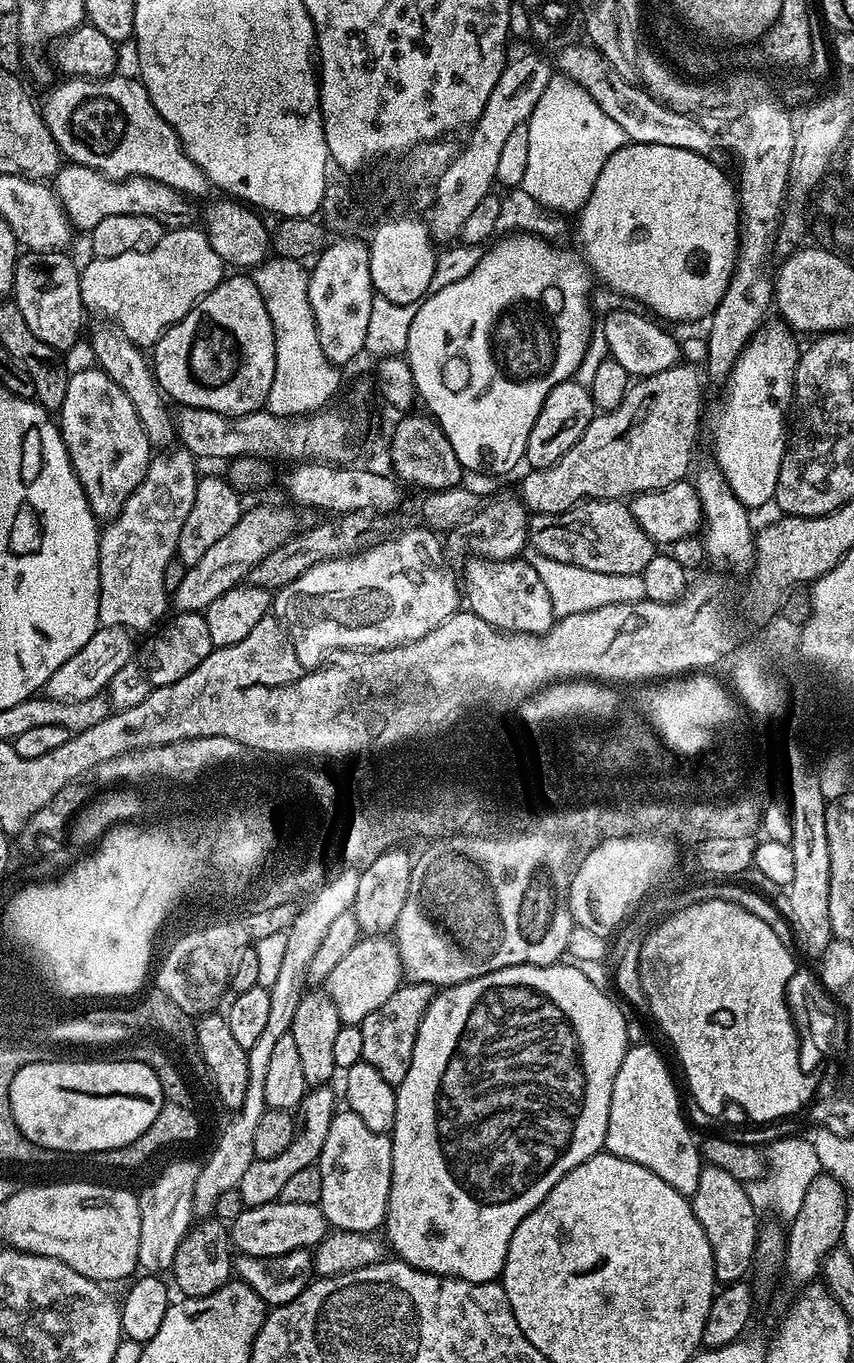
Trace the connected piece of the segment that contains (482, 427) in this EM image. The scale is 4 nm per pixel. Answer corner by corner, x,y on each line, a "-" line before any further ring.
517,232
501,235
483,253
478,266
474,266
474,270
470,270
470,274
466,278
458,278
458,282
445,286
443,290
429,292
416,305
414,322
410,322
410,338
406,353
408,365
414,374
416,394
422,404
424,400
425,406
429,408
425,409
430,413
432,419
437,420
440,424
446,438
450,438
450,446
454,446
454,454
458,454
458,462
469,473
489,472
492,476
504,476
522,464
528,435
530,430
534,430
534,422
542,410
542,402
546,402
546,394
550,394
550,390
554,390
554,386
573,379
580,364
584,361
584,355
587,354
590,329
594,324
591,314
588,313
588,296
584,293
588,280
584,276
579,276
572,268
566,269
565,272
552,272
552,248
553,245
549,241
530,233

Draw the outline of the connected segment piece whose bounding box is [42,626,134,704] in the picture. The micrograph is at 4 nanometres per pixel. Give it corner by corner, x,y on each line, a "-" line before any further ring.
103,626
97,628
96,633
90,638
90,642
86,642
86,646
82,646
82,650
78,650
78,654
74,654
74,658
66,658
66,662
62,662
62,666
58,666
58,670
54,670
54,674
50,674
50,678
42,689
43,695
49,700
67,704
86,702
86,698
101,695
107,689
110,678
114,678
114,674
118,674
118,670
122,670
122,666
133,663
132,640
134,640
133,633
126,628

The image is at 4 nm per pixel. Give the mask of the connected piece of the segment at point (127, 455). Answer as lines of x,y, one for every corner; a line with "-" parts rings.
98,366
73,371
66,399
58,413
58,427
78,482
97,521
113,520
148,472
154,449
142,430
134,402

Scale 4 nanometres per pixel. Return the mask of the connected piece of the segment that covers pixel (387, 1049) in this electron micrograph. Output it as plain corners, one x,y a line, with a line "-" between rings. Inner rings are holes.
401,983
400,988
394,990
394,994
390,994
390,998
386,998
386,1002
378,1006
378,1010
374,1010
374,1014
366,1014
366,1018
358,1025
362,1030
363,1063
374,1066
374,1070
378,1070
378,1074
382,1074
382,1078
386,1078
386,1082
390,1082
393,1086
400,1085
402,1078
406,1078
406,1070
410,1070
410,1058
414,1058
414,1042
418,1038
418,1026
422,1026
422,1018
430,1002
436,997
437,991
435,984

